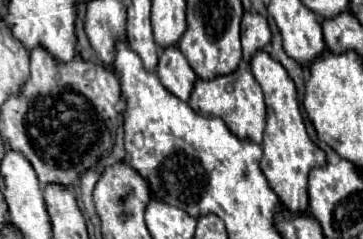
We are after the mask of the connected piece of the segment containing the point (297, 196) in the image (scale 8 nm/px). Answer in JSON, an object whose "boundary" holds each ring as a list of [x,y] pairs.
{"boundary":[[[259,50],[253,54],[249,60],[249,68],[259,82],[263,96],[265,96],[265,108],[267,108],[267,118],[265,118],[265,134],[263,134],[263,158],[261,158],[261,170],[271,186],[271,190],[279,196],[279,200],[291,210],[291,212],[307,212],[307,176],[309,170],[315,166],[325,166],[327,156],[325,152],[311,142],[307,136],[303,116],[299,110],[299,100],[297,100],[297,90],[293,80],[289,78],[287,70],[273,60],[267,52]]]}

